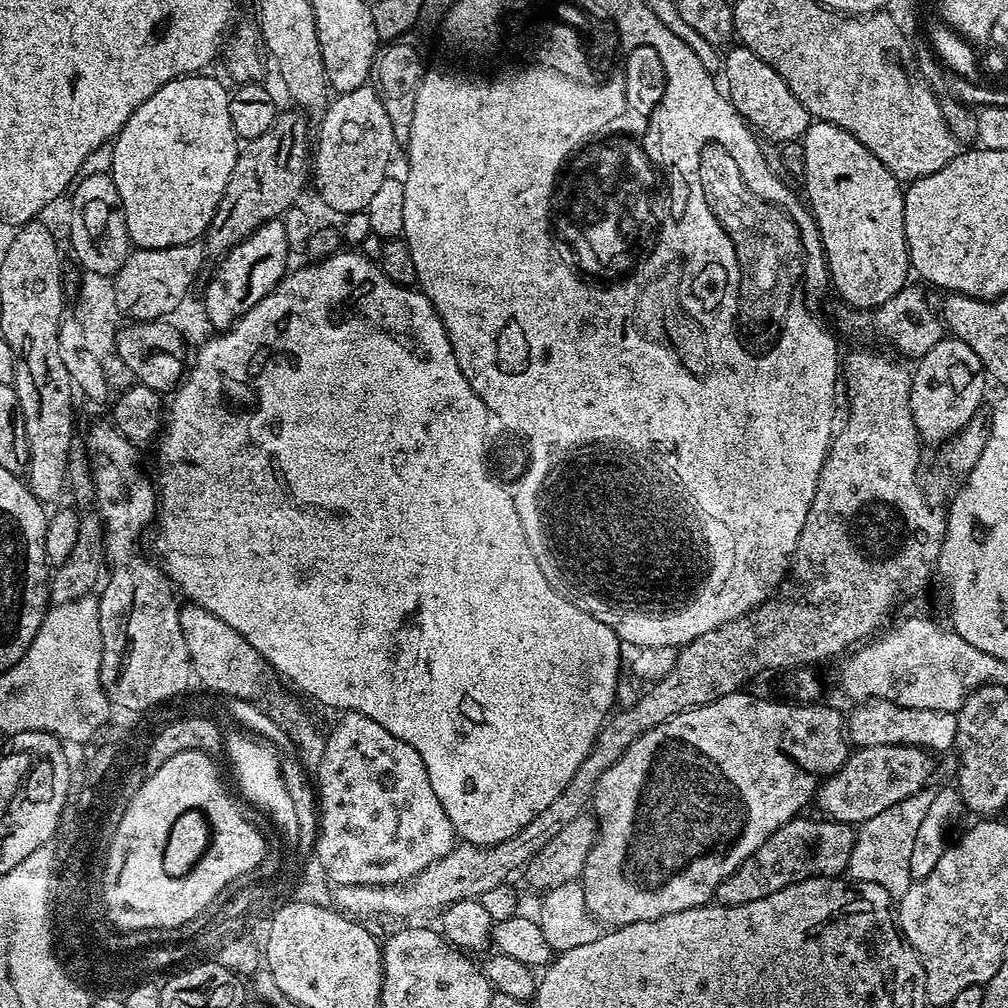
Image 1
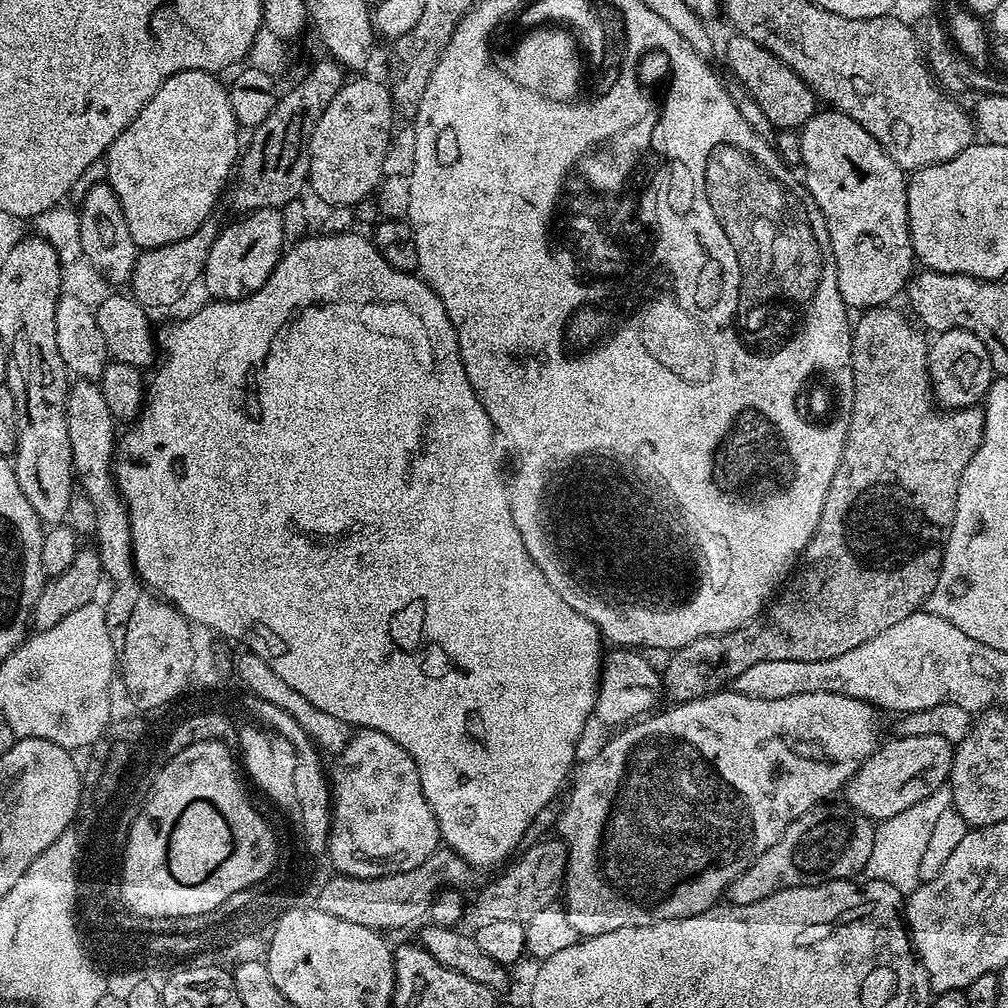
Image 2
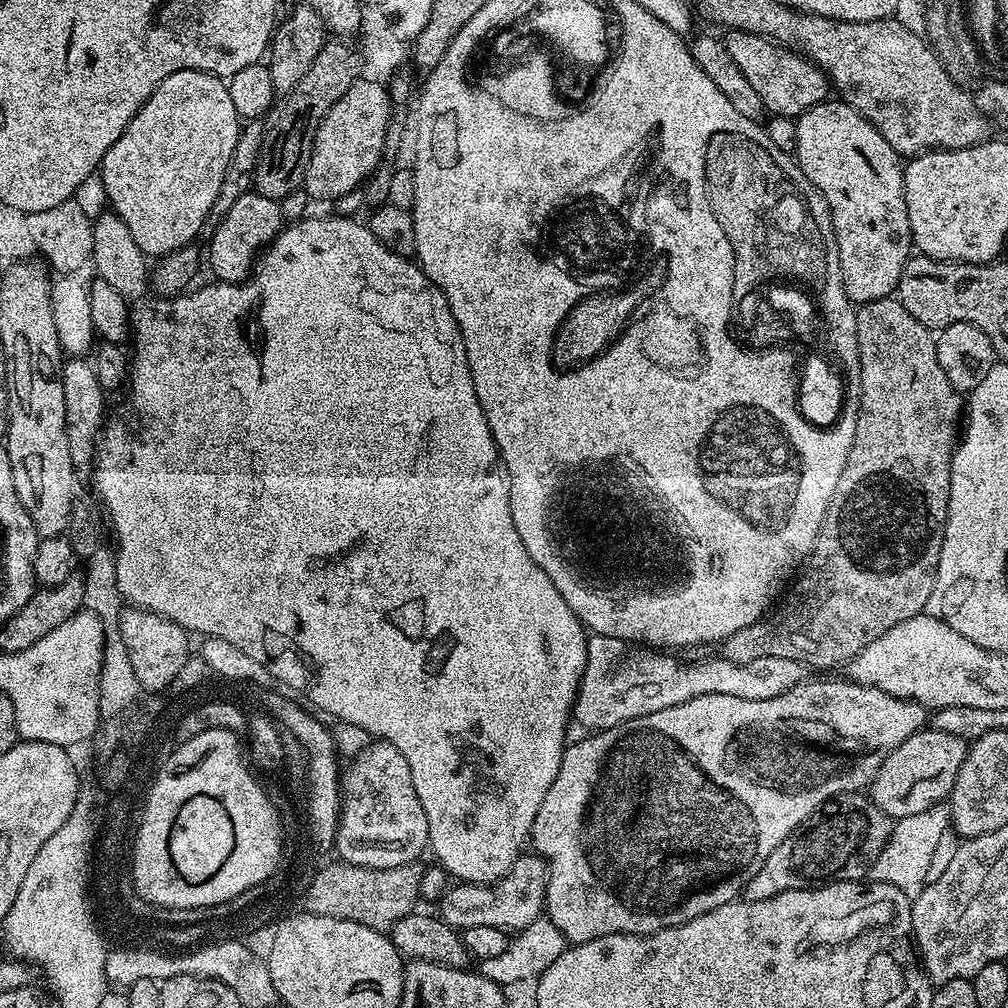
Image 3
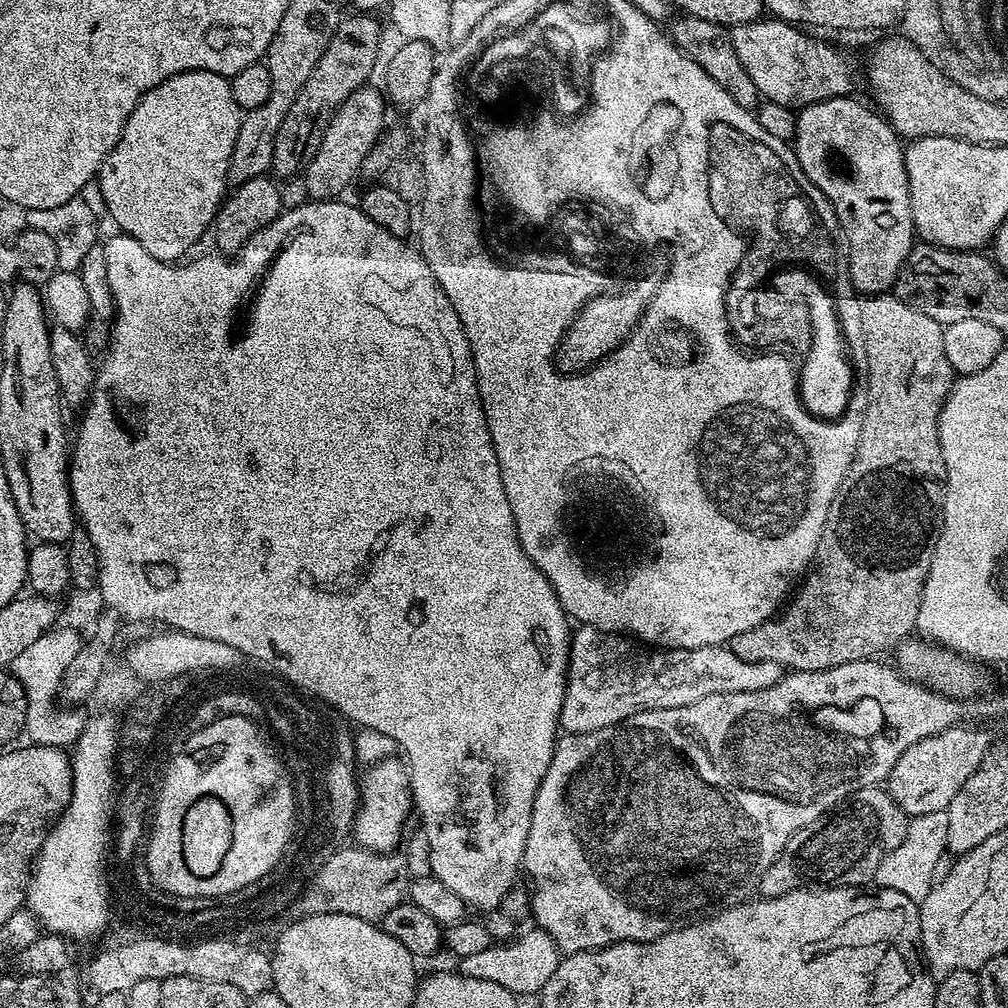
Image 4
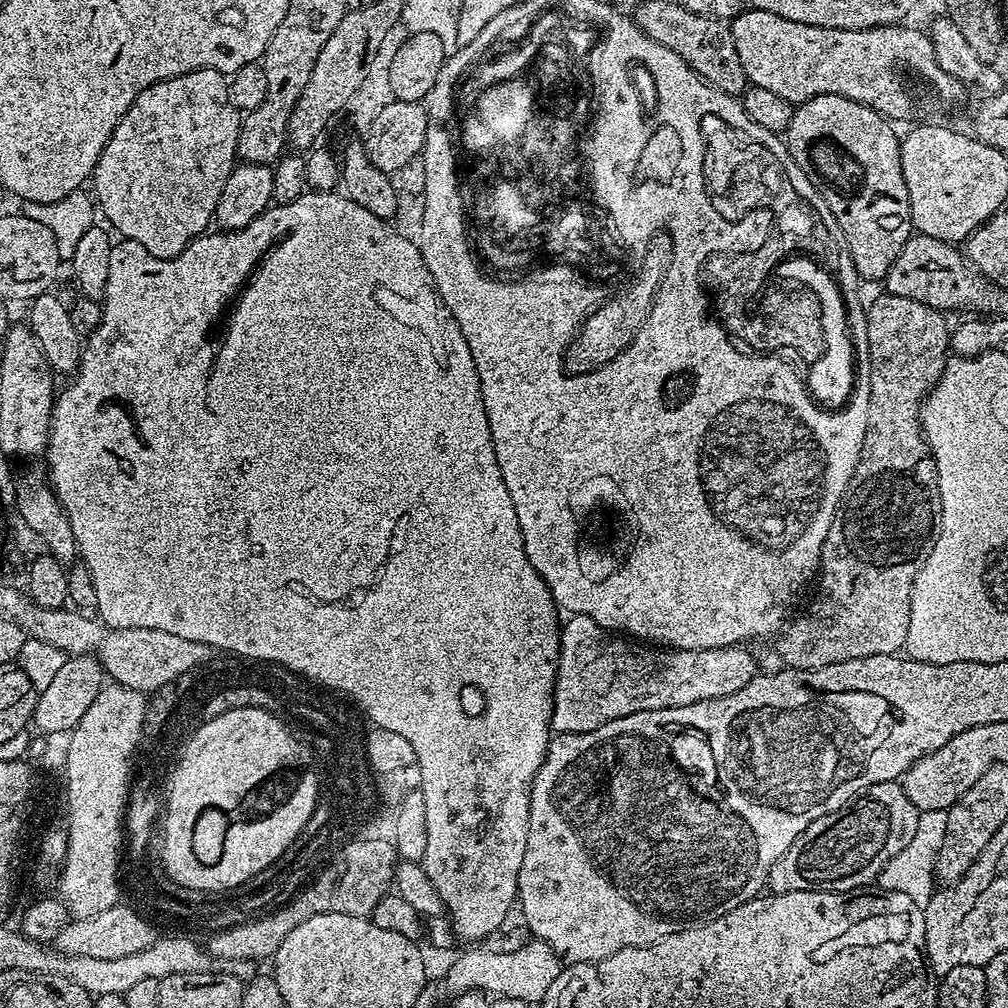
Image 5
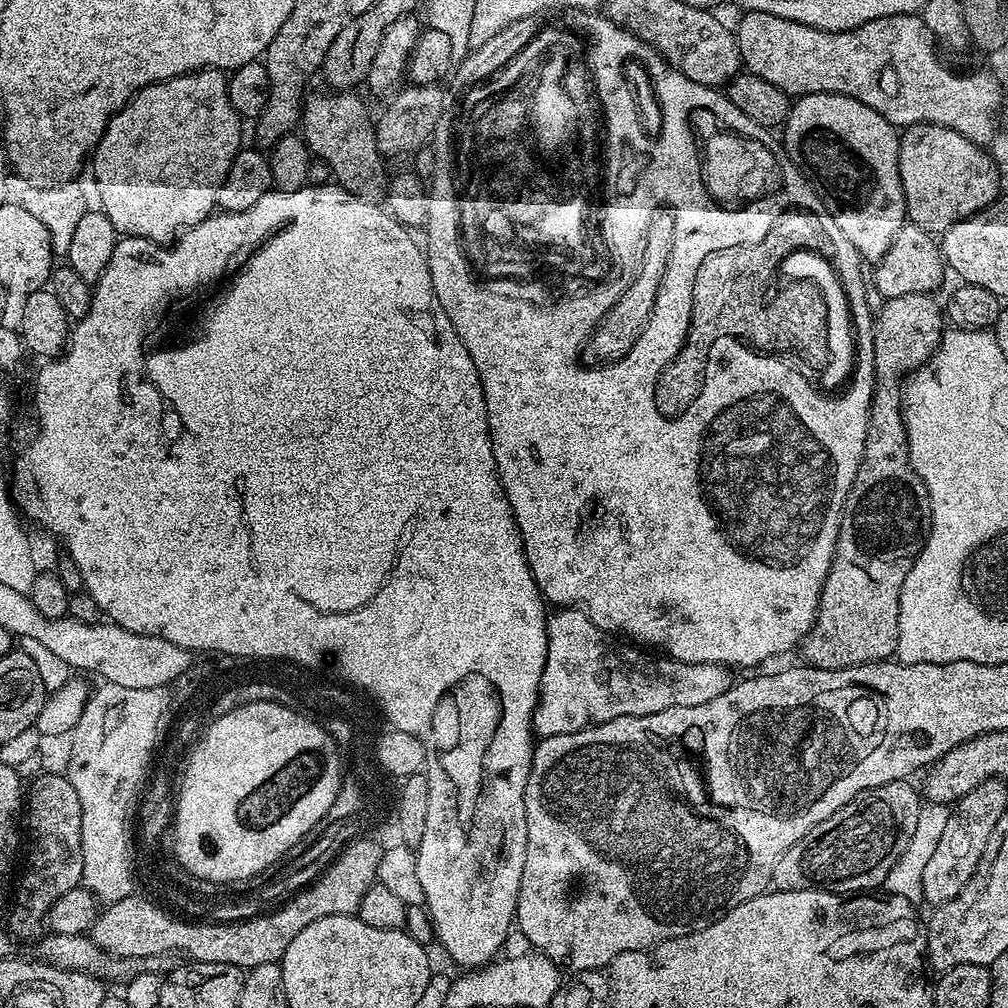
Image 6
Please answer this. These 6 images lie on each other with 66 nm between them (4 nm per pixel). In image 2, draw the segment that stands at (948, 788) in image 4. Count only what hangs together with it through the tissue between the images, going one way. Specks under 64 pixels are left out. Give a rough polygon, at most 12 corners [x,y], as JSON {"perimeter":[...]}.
{"perimeter":[[897,735],[842,789],[873,822],[945,787],[954,745]]}

